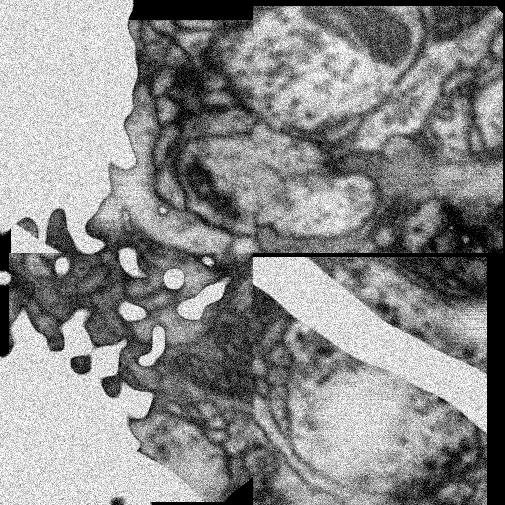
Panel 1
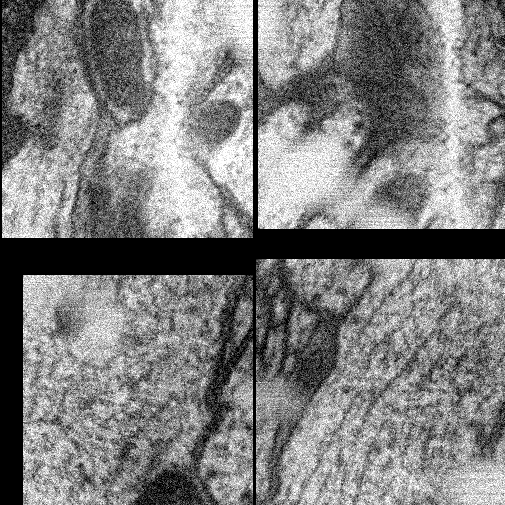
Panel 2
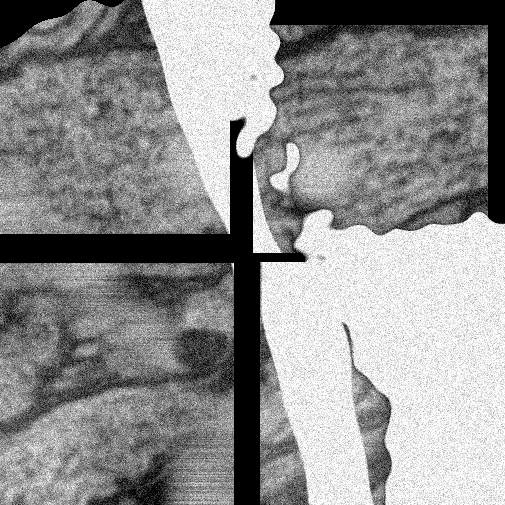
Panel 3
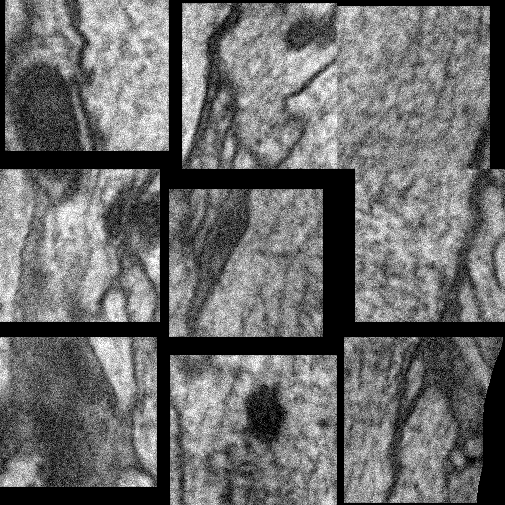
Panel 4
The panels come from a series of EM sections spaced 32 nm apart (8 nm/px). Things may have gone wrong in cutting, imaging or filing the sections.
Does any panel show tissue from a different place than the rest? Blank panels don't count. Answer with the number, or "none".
1

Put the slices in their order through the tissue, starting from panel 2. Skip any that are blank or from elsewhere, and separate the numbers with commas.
2, 4, 3

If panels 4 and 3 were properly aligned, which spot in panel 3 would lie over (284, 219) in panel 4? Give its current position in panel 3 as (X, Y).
(76, 208)

